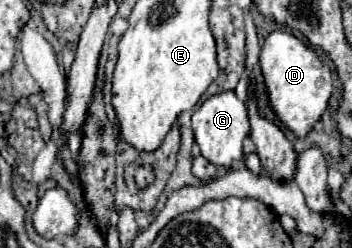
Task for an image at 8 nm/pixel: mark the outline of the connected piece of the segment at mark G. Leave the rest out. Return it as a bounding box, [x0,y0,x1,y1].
[192,91,250,169]

